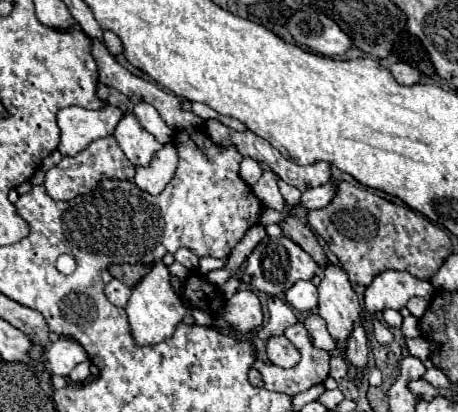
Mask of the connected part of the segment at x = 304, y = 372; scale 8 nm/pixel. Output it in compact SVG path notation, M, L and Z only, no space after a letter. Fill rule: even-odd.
M298 323L298 353L300 363L292 369L280 369L272 363L268 365L256 359L254 367L262 373L262 381L268 391L298 395L318 383L324 383L324 379L328 377L330 357L322 349L312 347L312 341L308 341L308 331L300 323Z

